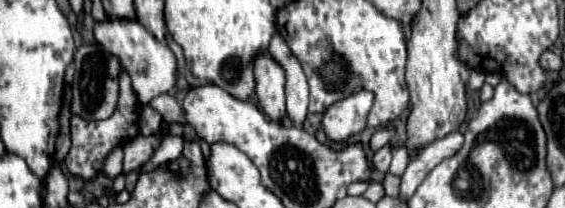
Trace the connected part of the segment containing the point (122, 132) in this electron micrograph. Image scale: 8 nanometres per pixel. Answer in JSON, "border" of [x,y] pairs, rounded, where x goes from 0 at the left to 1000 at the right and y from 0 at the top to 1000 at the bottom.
{"border":[[[214,341],[214,361],[211,361],[211,495],[207,495],[196,563],[179,572],[179,582],[154,582],[140,553],[126,563],[126,726],[115,755],[119,822],[147,870],[161,870],[168,841],[179,832],[189,745],[204,707],[221,697],[232,668],[239,668],[242,639],[246,639],[246,476],[235,438],[232,370],[225,361],[225,341]]]}

